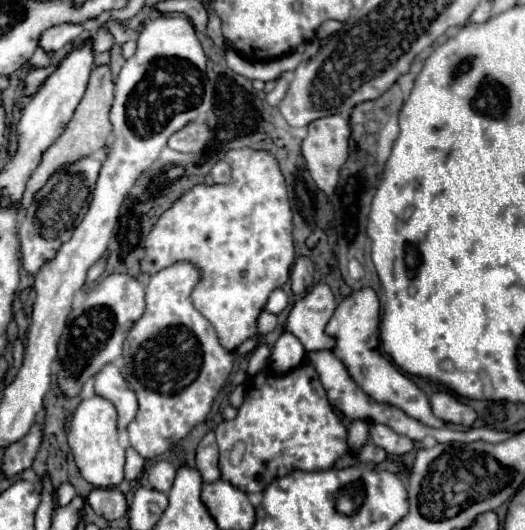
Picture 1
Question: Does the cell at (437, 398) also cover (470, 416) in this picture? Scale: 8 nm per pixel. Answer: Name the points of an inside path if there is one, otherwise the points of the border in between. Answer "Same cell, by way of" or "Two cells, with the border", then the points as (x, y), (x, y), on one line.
Same cell, by way of (454, 406)

